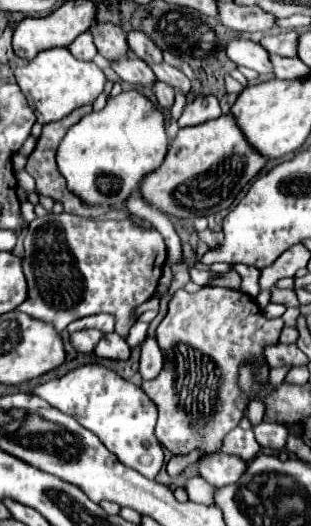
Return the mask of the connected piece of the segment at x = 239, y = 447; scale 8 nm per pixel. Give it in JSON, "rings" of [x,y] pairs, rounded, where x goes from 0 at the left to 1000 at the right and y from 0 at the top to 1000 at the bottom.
{"rings":[[[759,812],[759,816],[746,816],[746,819],[720,831],[714,861],[765,865],[765,869],[778,869],[785,876],[804,876],[804,873],[817,873],[817,869],[836,861],[836,846],[830,846],[830,838],[817,835],[817,823],[810,823],[810,819],[785,819],[785,816]]]}

